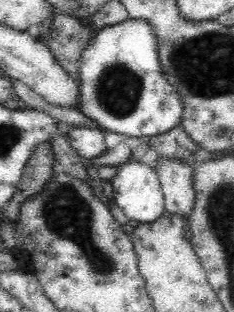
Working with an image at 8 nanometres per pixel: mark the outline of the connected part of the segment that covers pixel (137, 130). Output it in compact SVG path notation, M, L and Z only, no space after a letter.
M127 19L97 31L94 39L87 45L81 58L81 68L76 77L80 82L80 111L96 120L104 130L125 134L133 138L157 136L173 126L180 124L181 101L162 72L158 56L158 40L152 32L152 26L143 19Z

